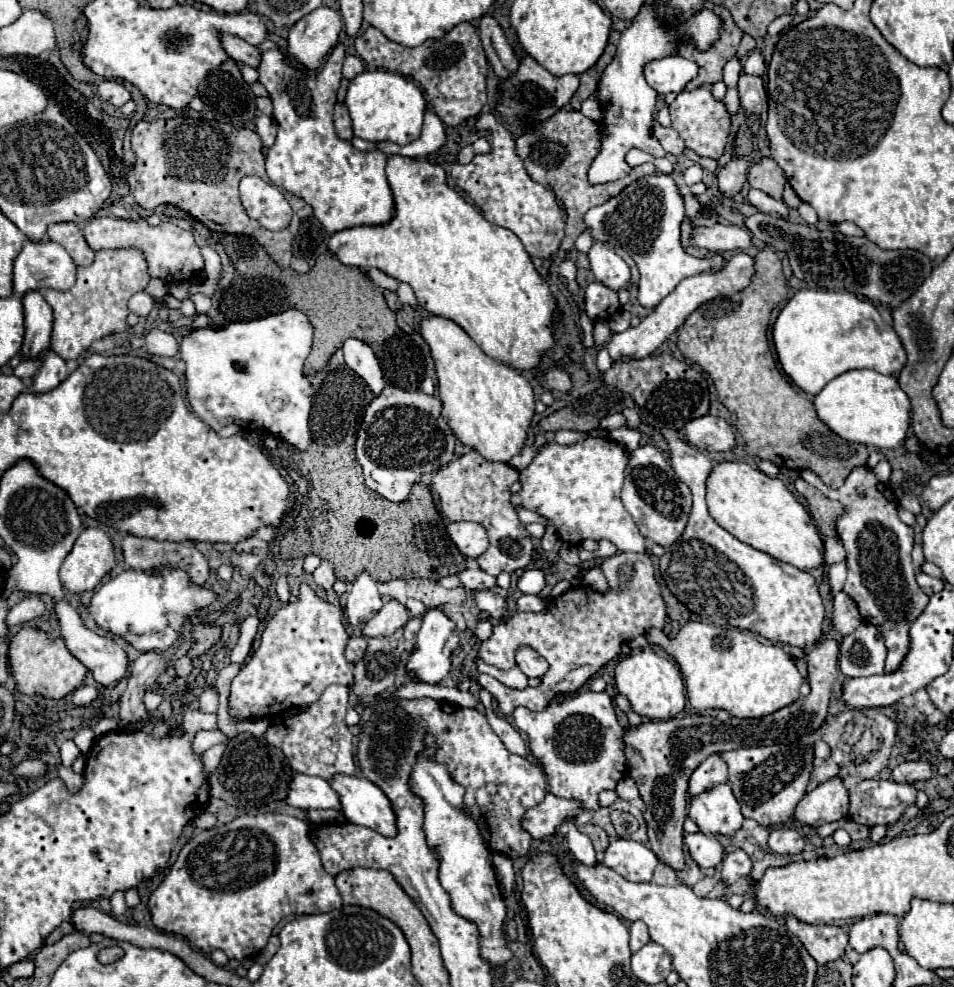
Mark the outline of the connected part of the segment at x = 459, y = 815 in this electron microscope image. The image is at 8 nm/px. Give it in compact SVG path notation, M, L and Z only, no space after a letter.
M433 740L425 744L425 750L417 756L417 762L413 766L411 784L413 792L423 798L425 802L425 834L431 848L435 848L441 856L439 866L439 880L441 886L449 892L453 910L467 918L469 922L475 922L481 932L481 950L483 958L493 966L503 966L511 960L511 950L507 948L505 936L503 936L503 922L507 918L507 906L503 902L503 896L499 892L499 884L493 872L493 864L489 860L489 850L481 842L477 824L463 814L463 794L465 788L461 788L447 772L445 764L429 762L429 756L435 752Z

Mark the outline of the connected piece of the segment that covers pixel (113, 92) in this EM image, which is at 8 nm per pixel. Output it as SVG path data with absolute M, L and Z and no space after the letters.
M105 80L105 82L101 82L101 84L97 86L97 90L99 90L99 96L101 96L103 100L111 102L113 106L123 106L123 104L131 98L129 90L127 90L123 84L115 82L115 80Z

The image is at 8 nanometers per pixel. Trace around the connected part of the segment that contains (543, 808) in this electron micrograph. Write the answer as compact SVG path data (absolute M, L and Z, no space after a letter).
M547 792L545 800L537 804L535 808L527 810L523 828L533 836L533 838L545 838L557 832L557 828L569 820L577 818L583 812L579 800L565 800L557 798L551 792Z

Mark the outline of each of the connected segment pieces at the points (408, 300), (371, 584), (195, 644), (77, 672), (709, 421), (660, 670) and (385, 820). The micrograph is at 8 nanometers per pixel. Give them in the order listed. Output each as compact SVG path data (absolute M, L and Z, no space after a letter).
M401 282L401 284L399 284L399 288L397 288L397 296L399 296L399 300L401 300L403 304L417 306L417 300L415 300L415 294L413 294L413 288L411 288L409 284Z
M363 572L351 584L351 590L347 596L345 610L347 610L349 624L351 626L365 624L369 618L373 618L381 610L381 606L383 606L383 600L377 590L377 582L367 572Z
M195 624L193 630L191 630L193 640L191 640L187 654L193 656L193 658L203 656L205 652L209 652L221 640L221 632L223 630L217 624Z
M21 628L9 642L9 670L15 678L17 690L21 694L33 696L41 694L51 700L63 700L67 694L71 694L75 688L79 688L85 680L87 668L67 650L65 642L51 640L45 632L39 632L35 628Z
M711 414L691 420L685 426L685 436L689 444L707 452L723 452L735 446L735 434L731 426L723 418Z
M651 648L625 656L615 668L615 684L619 694L629 700L631 710L649 720L669 720L685 708L685 684L679 668Z
M337 774L331 778L329 784L339 794L341 814L349 822L367 826L383 836L397 834L391 802L373 782L361 776Z

